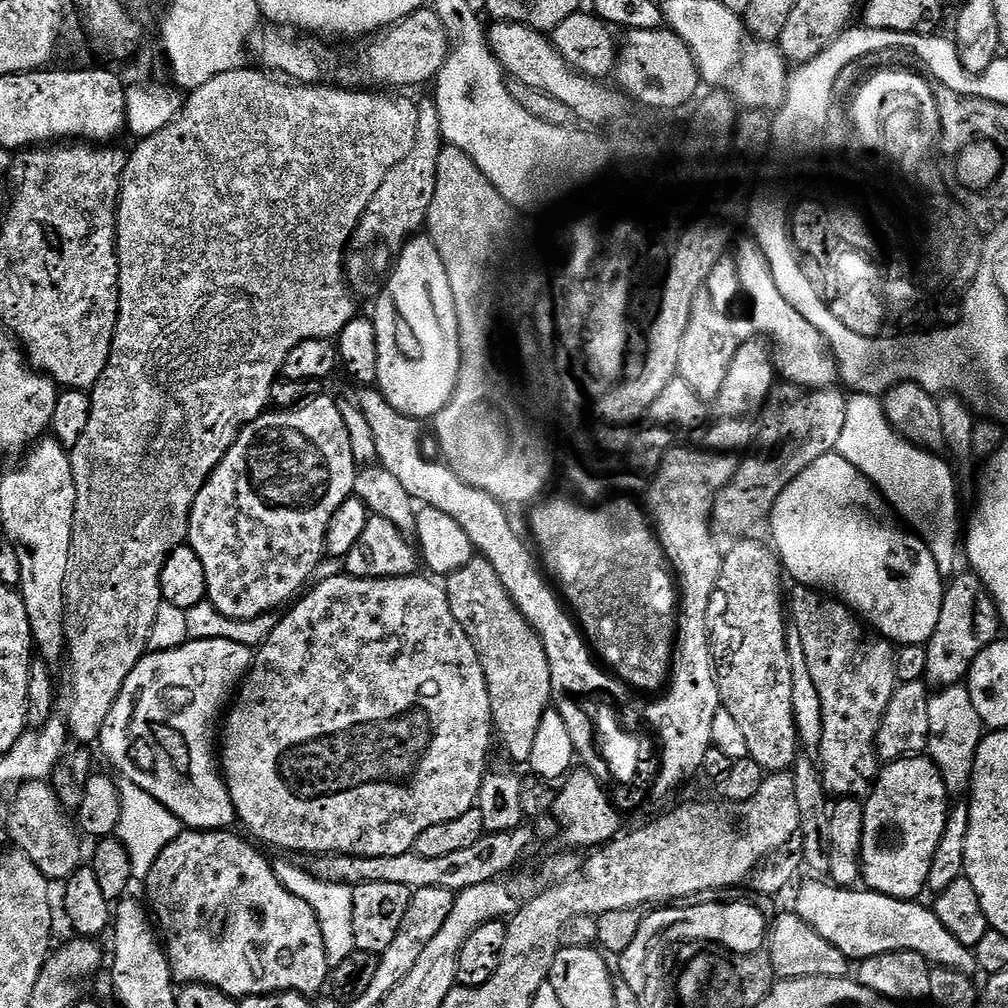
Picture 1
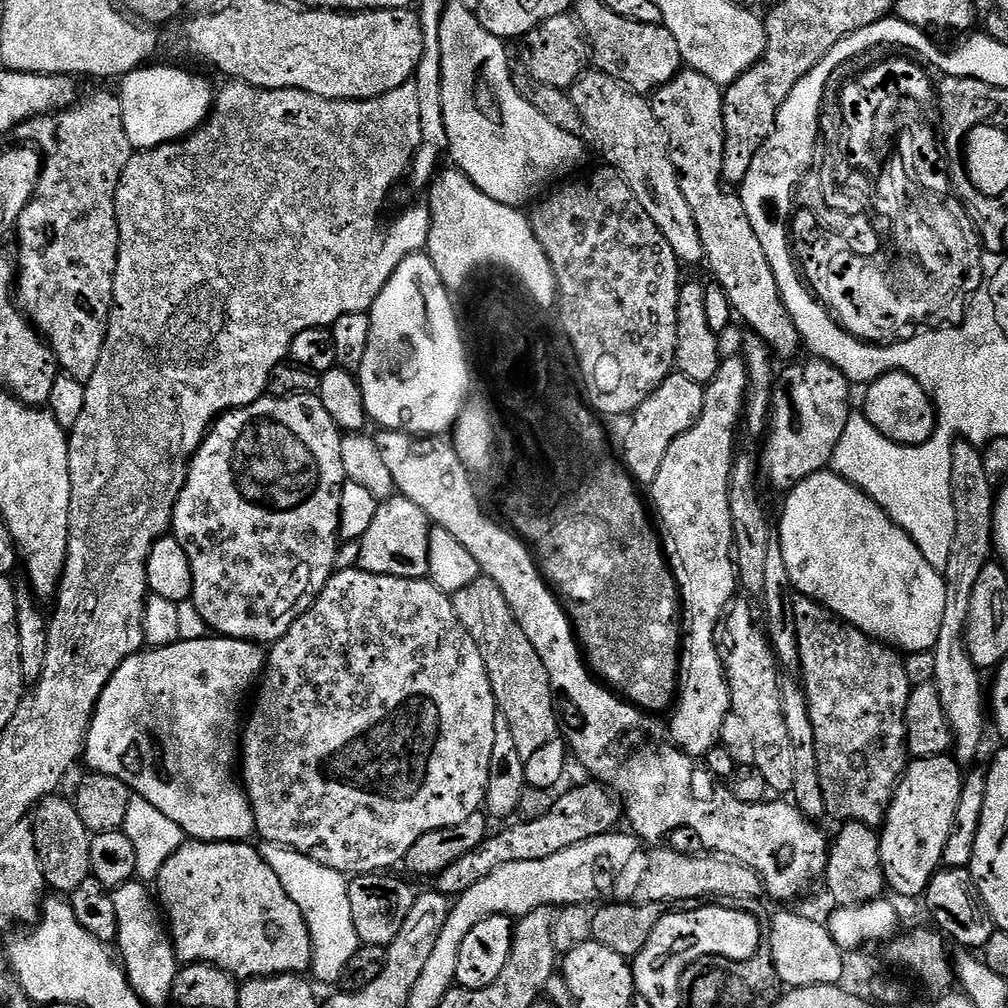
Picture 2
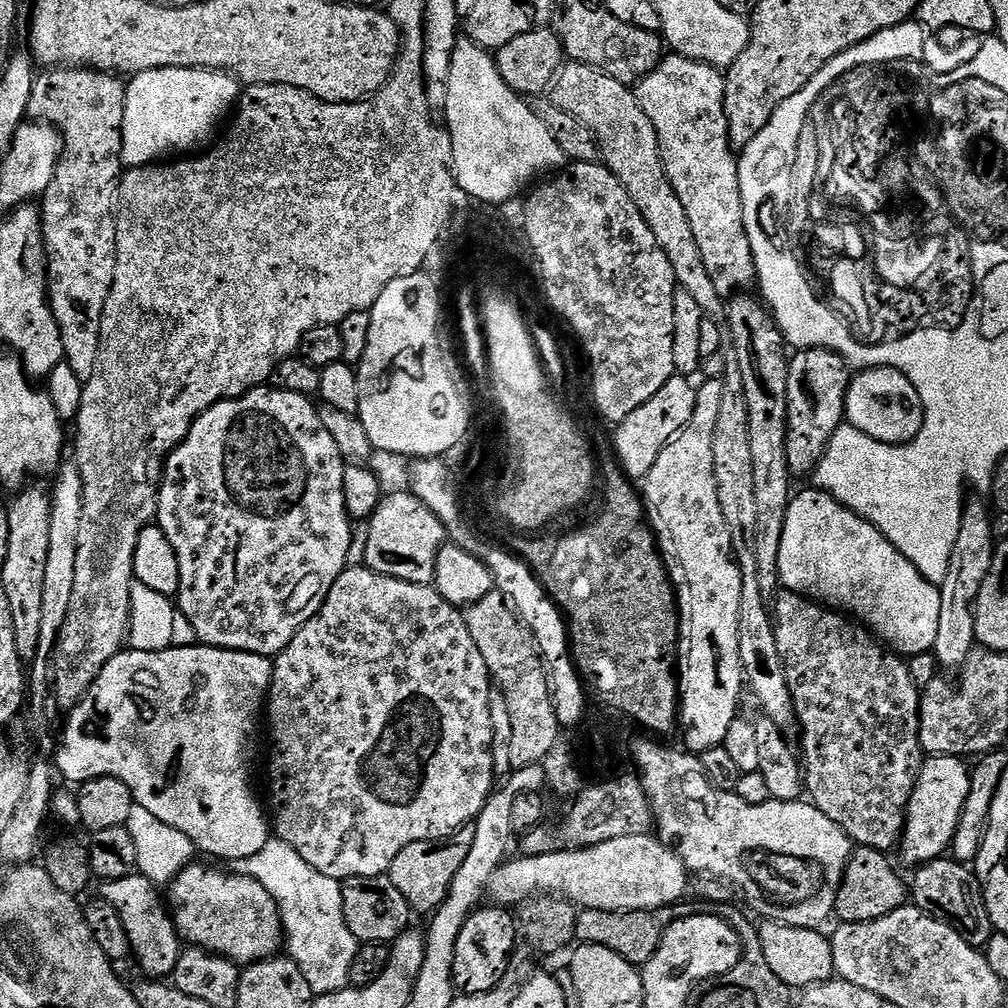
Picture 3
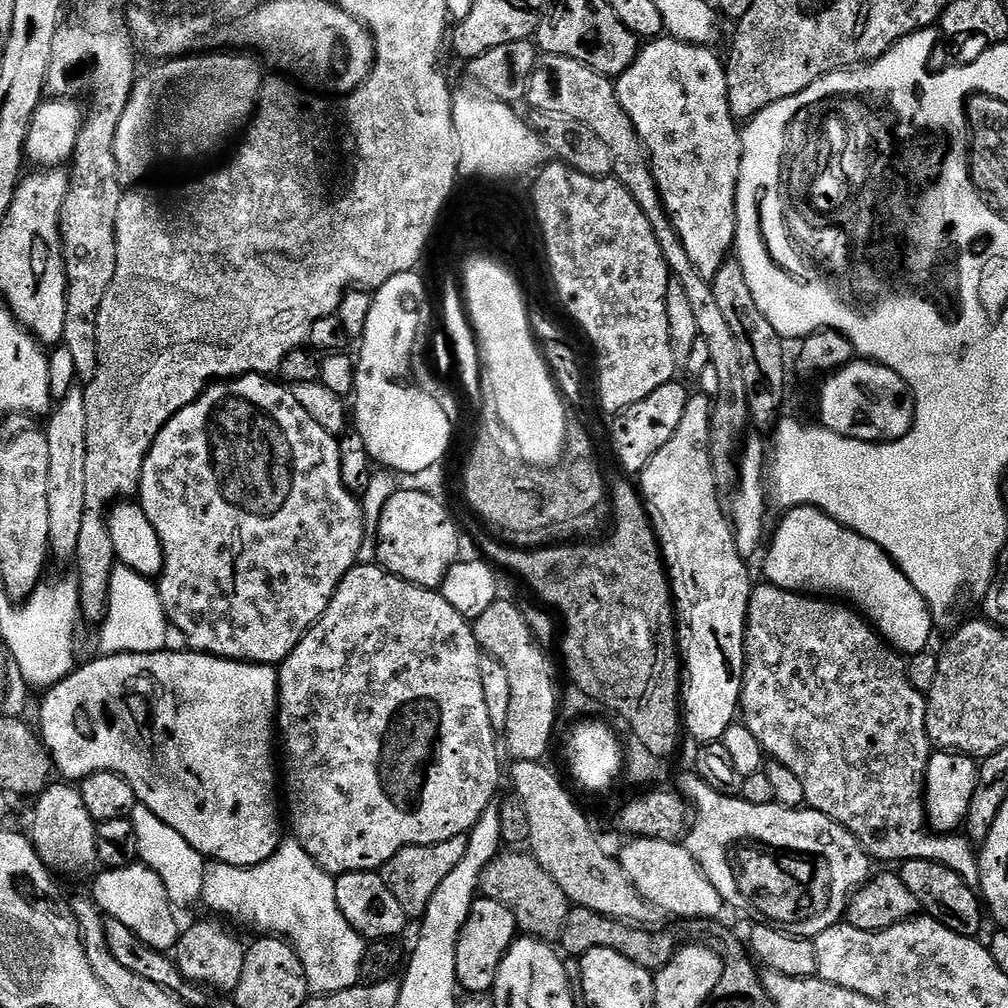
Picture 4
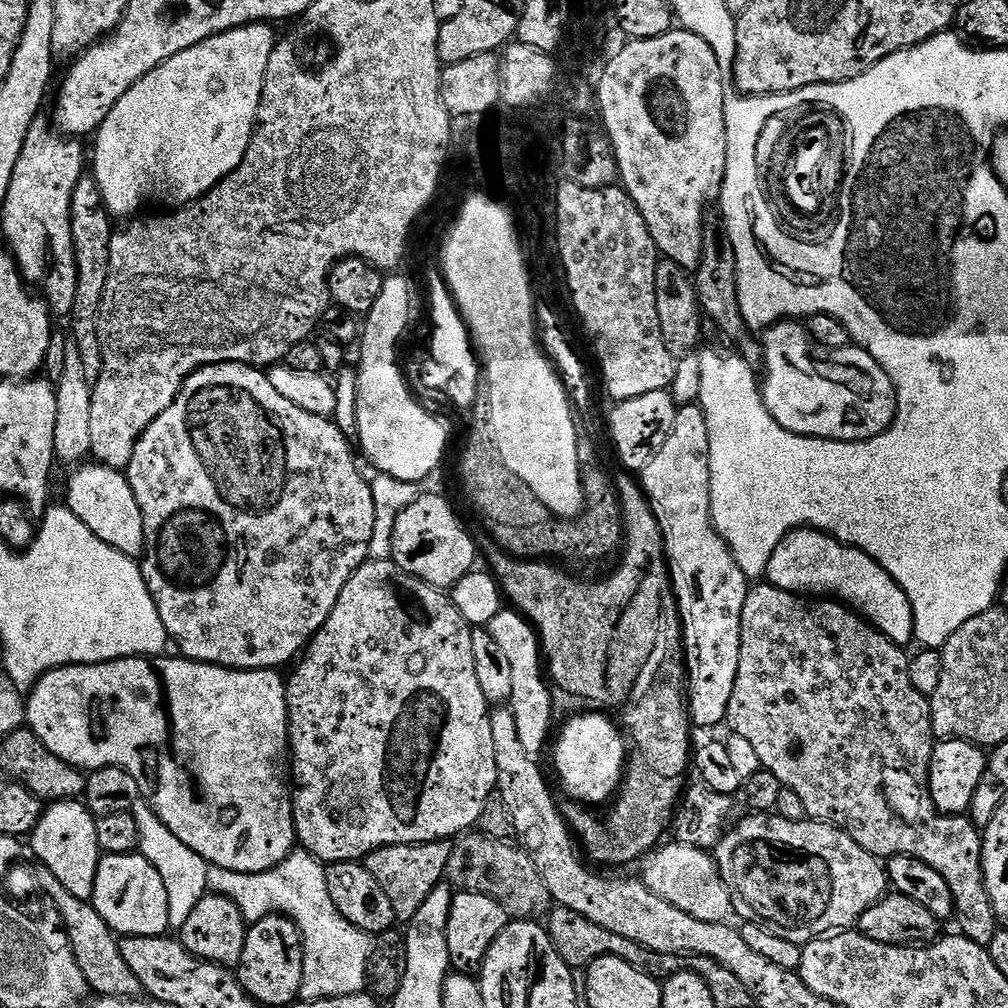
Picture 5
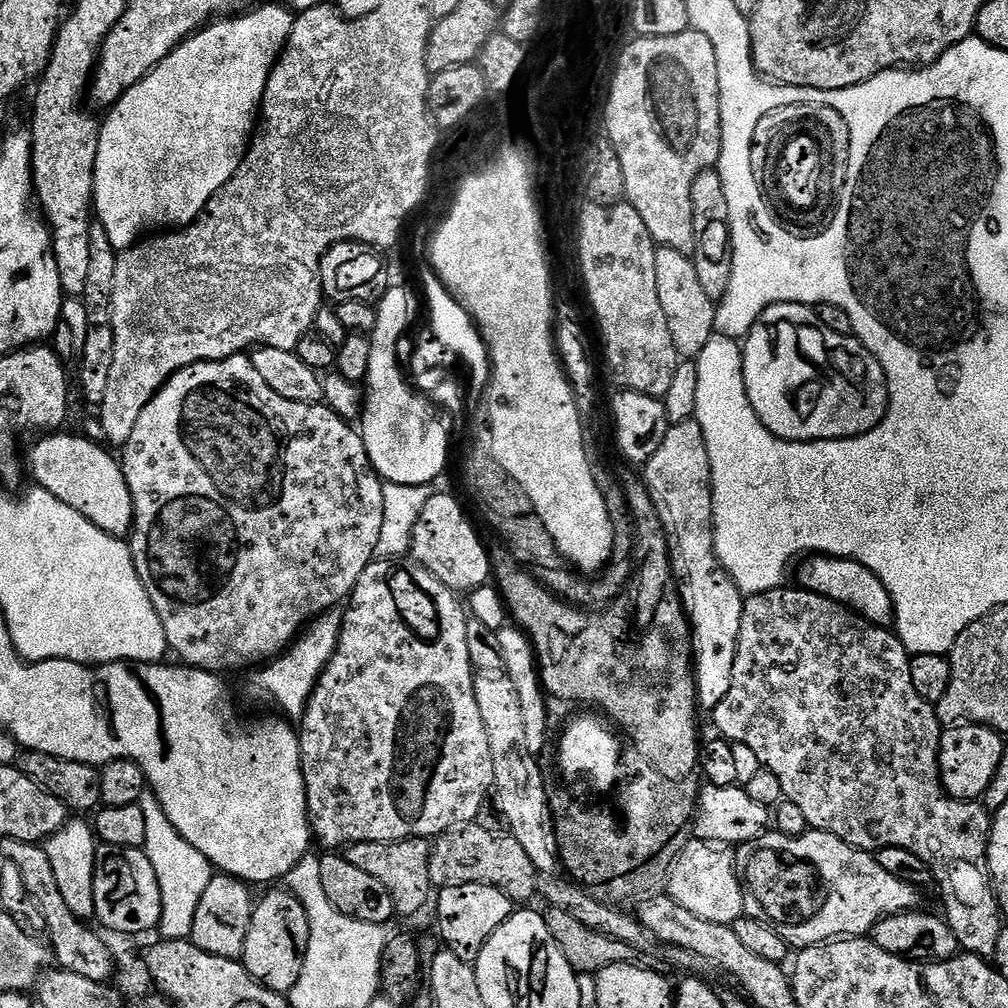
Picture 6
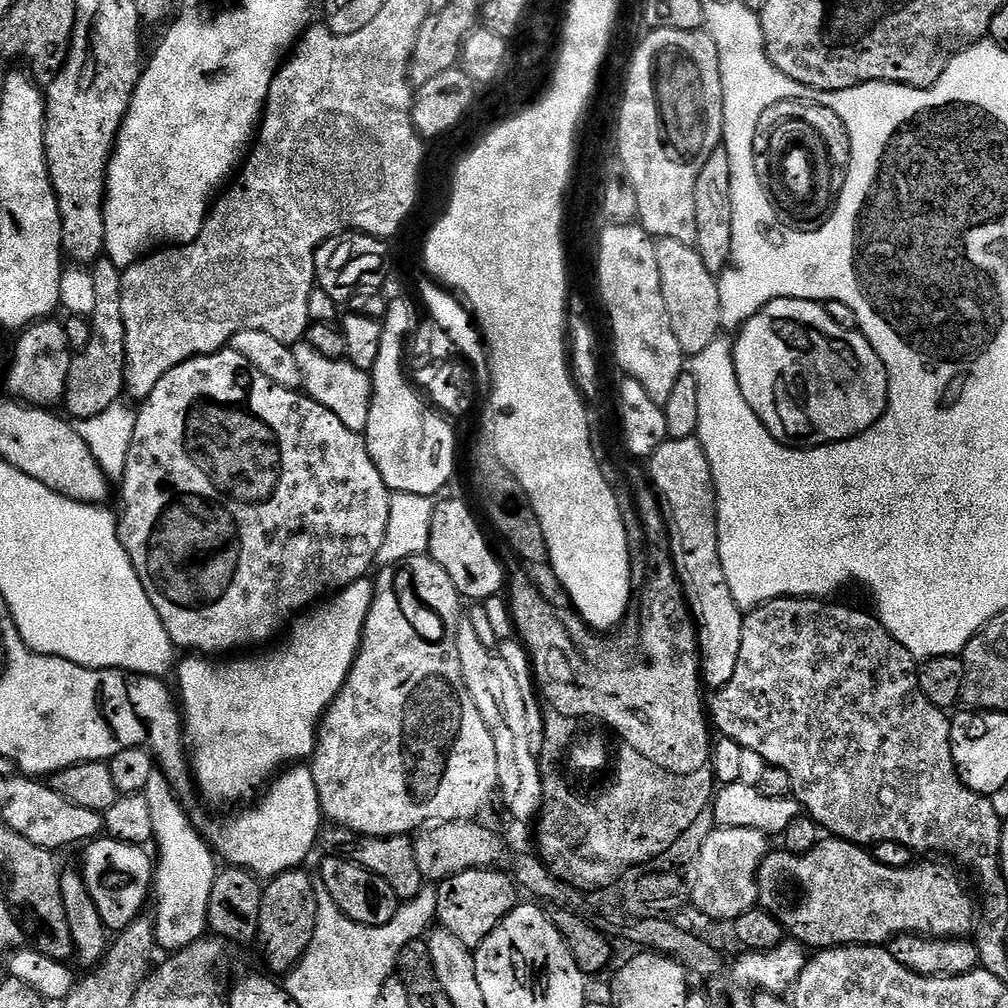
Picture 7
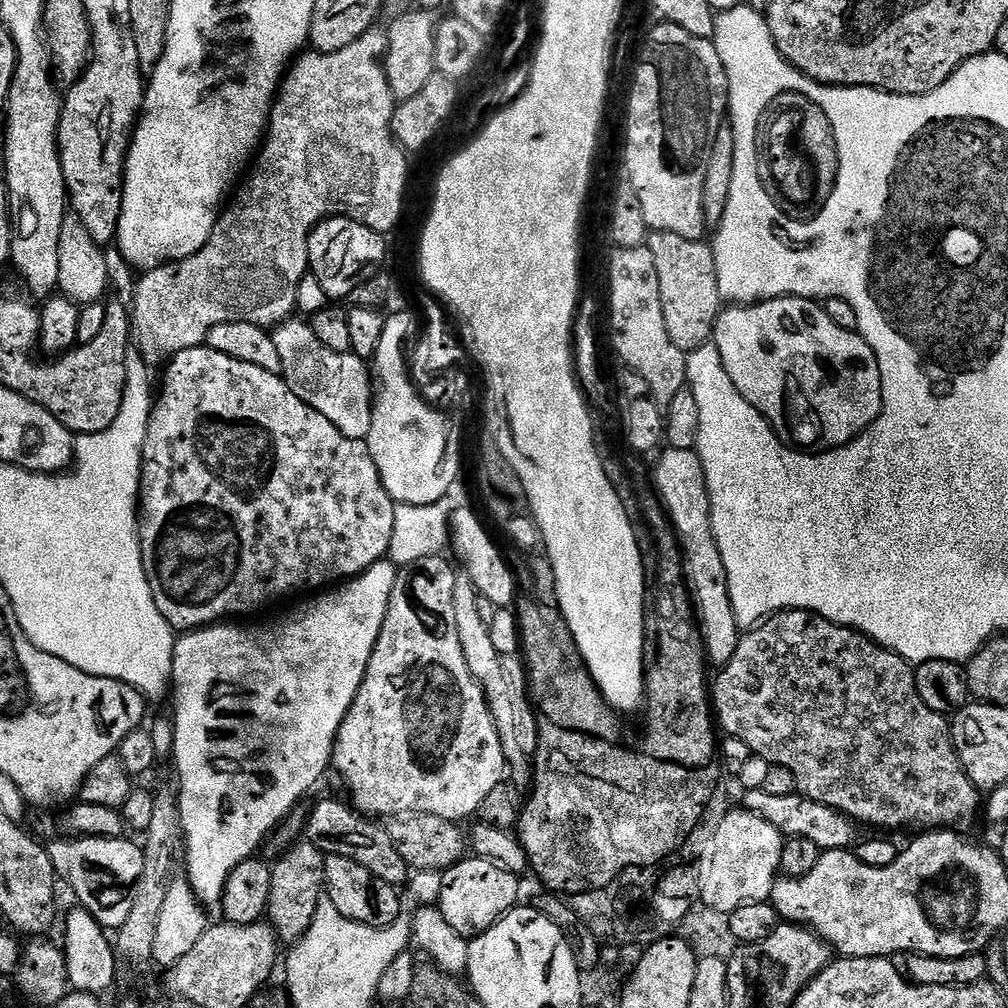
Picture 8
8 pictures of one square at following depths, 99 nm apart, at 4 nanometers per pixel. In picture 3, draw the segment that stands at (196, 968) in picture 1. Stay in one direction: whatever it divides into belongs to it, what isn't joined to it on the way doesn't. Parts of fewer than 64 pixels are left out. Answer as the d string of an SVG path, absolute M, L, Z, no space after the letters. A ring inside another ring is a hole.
M193 862L167 885L166 904L172 923L176 925L176 934L185 945L215 952L238 966L268 960L277 955L285 943L280 911L274 898L270 898L266 886L251 876L223 876L216 868Z

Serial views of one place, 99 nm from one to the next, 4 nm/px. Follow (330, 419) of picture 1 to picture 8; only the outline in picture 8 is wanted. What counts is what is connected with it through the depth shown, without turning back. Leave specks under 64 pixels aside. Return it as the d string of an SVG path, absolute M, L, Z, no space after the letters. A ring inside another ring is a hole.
M207 346L182 350L171 357L168 366L164 385L161 388L159 385L158 395L152 405L152 417L144 439L140 461L138 527L150 590L162 618L166 618L172 629L195 630L207 628L225 618L247 617L244 616L247 612L256 612L271 600L280 600L291 592L304 592L307 588L320 590L333 582L344 582L360 576L367 568L387 557L390 534L394 534L397 503L386 490L365 441L346 438L346 434L339 432L328 418L322 418L318 410L306 406L306 402L302 402L302 398L290 390L283 376L262 370L262 366L250 366L250 362L230 358L230 354L222 354Z

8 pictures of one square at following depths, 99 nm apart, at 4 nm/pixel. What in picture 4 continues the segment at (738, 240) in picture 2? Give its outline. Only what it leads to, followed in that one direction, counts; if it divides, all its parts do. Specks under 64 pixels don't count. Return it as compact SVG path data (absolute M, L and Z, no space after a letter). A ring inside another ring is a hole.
M657 38L645 43L632 65L614 80L618 102L622 102L622 110L634 122L638 138L650 157L654 182L674 230L682 238L694 270L709 282L729 259L736 242L736 187L742 158L742 132L730 110L726 64L712 50L702 44Z

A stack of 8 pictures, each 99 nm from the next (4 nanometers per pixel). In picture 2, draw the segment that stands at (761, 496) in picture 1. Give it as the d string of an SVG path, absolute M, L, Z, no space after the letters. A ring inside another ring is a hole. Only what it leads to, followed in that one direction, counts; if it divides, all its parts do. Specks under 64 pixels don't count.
M808 358L805 364L792 362L788 368L779 373L776 388L772 391L772 415L766 429L768 445L764 448L764 460L762 456L762 472L768 475L768 480L780 491L787 494L792 491L798 482L810 478L810 474L823 472L832 463L832 455L842 440L842 432L846 429L850 407L848 399L852 396L850 377L842 370L838 370L827 359Z

